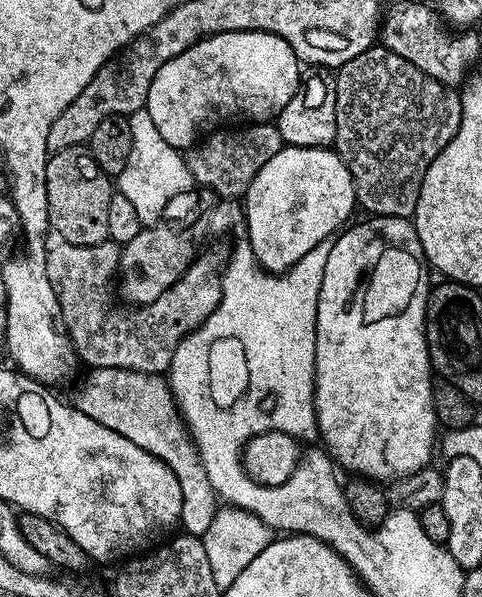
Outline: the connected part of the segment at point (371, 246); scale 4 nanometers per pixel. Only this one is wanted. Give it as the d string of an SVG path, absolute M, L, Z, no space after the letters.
M363 219L367 220L336 235L335 245L325 252L325 278L321 278L315 331L315 423L319 425L322 447L344 473L394 482L428 467L431 455L437 452L436 381L427 349L429 265L410 219Z

